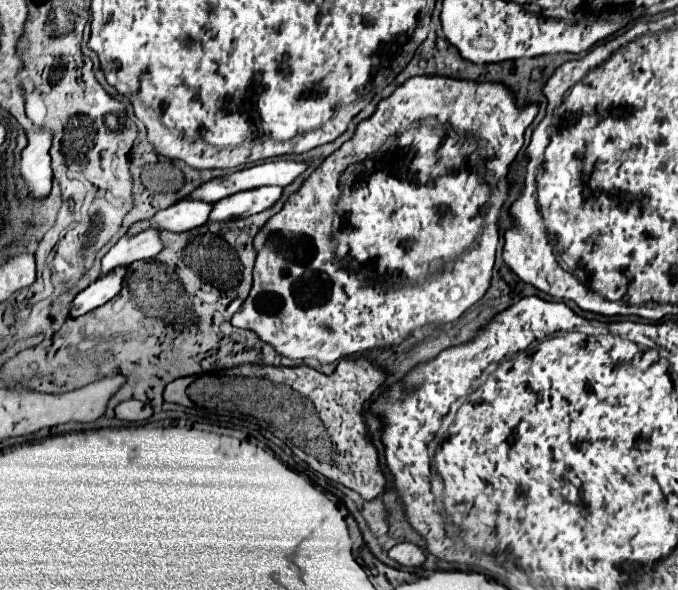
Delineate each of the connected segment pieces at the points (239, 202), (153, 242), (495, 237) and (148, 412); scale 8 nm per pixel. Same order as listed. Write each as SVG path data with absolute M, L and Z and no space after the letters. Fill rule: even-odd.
M263 186L263 188L237 192L229 198L213 202L209 222L225 222L225 220L235 220L235 218L245 218L245 216L257 214L257 212L273 206L279 196L281 196L279 186Z
M155 230L141 232L133 238L123 236L103 258L101 258L101 276L113 272L119 266L129 266L137 260L151 260L161 252L161 238Z
M411 76L411 80L405 80L389 98L377 104L369 118L357 124L353 138L329 154L301 188L289 196L281 212L267 220L257 232L253 240L257 260L252 288L231 322L253 330L281 356L293 360L315 358L321 364L333 364L375 348L387 350L427 324L455 322L469 306L483 298L491 284L499 242L499 211L504 204L502 195L507 199L511 188L507 174L523 148L523 132L535 120L537 112L537 102L519 106L517 100L509 96L509 88L501 88L501 84L493 82L477 84L475 80L453 80L449 76ZM459 132L479 138L489 160L489 170L481 148L477 148L477 140L469 140L469 136L461 136ZM389 138L389 152L377 154L375 160L365 160L365 164L357 164L357 172L341 180L351 162L373 156ZM399 148L401 152L413 152L409 168L417 172L417 176L413 176L417 184L409 184L403 164L399 166Z
M125 400L115 408L115 416L125 422L143 422L153 416L153 408L137 400Z

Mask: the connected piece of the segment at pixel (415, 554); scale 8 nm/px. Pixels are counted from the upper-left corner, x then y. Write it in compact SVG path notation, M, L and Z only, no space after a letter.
M403 542L403 544L397 544L389 550L389 558L395 560L397 564L401 566L421 566L425 562L425 550L419 548L417 544L411 544L411 542Z

